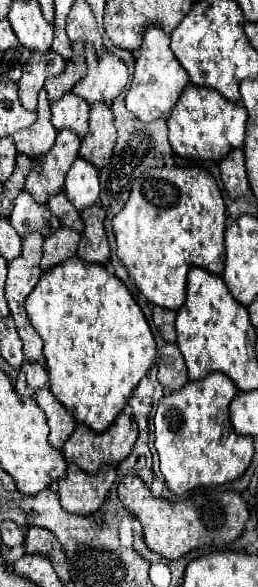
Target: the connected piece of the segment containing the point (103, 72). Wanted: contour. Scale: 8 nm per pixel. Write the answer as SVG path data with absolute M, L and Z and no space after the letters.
M85 44L87 56L87 76L73 88L79 98L87 104L103 102L111 104L127 84L127 66L111 52L103 52L99 56L93 44Z

